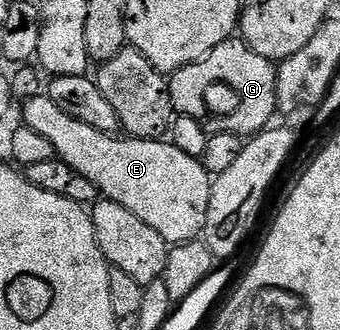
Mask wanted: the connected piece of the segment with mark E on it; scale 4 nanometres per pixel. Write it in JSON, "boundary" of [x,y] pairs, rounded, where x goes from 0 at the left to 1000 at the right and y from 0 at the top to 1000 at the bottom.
{"boundary":[[[138,291],[88,297],[71,321],[71,379],[115,400],[115,412],[129,412],[150,433],[159,470],[182,491],[221,509],[221,521],[256,533],[256,545],[285,564],[288,591],[300,603],[362,618],[362,630],[397,642],[409,667],[424,667],[444,691],[456,691],[456,703],[468,703],[468,715],[479,715],[479,727],[500,739],[562,733],[594,718],[615,627],[621,530],[606,521],[585,479],[550,473],[550,461],[526,461],[526,448],[515,448],[497,424],[382,418],[291,400],[291,388],[197,352],[197,339],[185,339],[185,327],[174,327],[174,315],[162,315],[162,303]]]}

